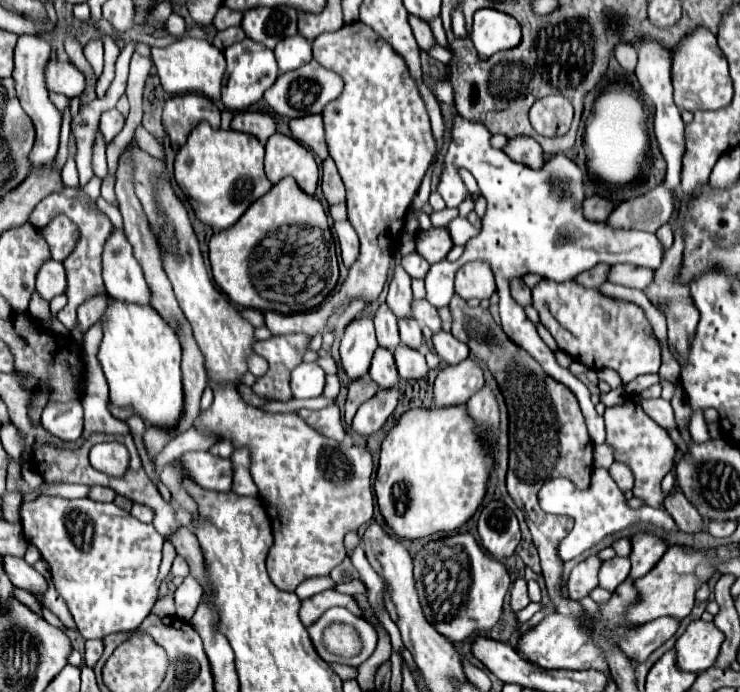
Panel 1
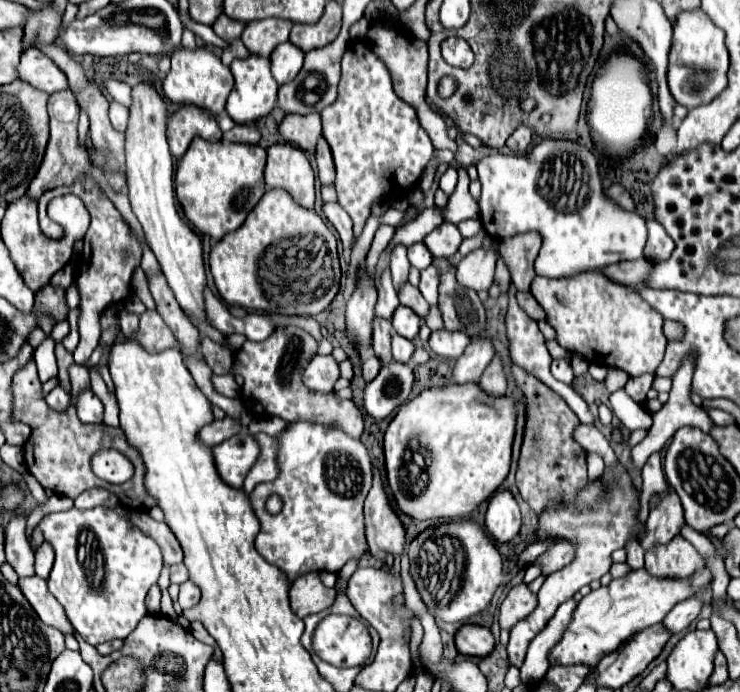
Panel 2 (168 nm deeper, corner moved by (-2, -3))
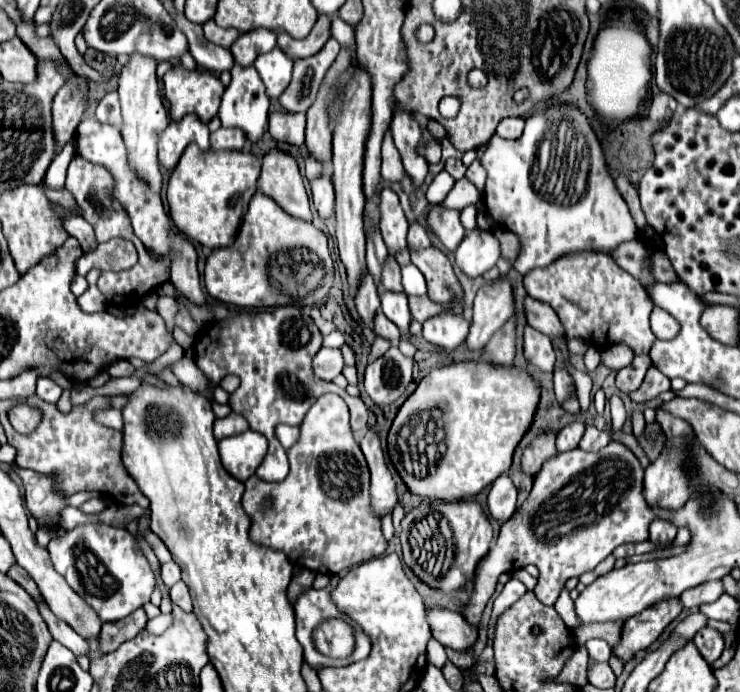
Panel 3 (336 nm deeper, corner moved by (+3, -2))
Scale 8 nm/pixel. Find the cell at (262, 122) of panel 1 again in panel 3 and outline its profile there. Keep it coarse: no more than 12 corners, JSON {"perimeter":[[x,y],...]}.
{"perimeter":[[220,128],[210,134],[212,150],[242,150],[244,132]]}

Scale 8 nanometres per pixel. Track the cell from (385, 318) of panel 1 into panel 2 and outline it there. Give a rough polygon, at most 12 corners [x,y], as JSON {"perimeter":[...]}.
{"perimeter":[[389,269],[381,275],[375,313],[385,321],[393,319],[399,307]]}

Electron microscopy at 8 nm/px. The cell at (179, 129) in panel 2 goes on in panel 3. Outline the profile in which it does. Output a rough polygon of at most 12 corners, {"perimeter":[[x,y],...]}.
{"perimeter":[[196,114],[160,134],[158,160],[174,170],[190,142],[208,150],[208,126]]}

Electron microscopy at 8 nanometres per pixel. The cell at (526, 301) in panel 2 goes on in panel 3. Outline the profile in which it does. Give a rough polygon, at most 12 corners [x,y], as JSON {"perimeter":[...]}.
{"perimeter":[[526,298],[526,320],[548,338],[564,338],[564,326],[548,304]]}

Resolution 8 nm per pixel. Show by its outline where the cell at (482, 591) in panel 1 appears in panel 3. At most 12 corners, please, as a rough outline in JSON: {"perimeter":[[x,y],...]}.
{"perimeter":[[422,500],[402,556],[432,588],[474,578],[492,546],[476,500]]}

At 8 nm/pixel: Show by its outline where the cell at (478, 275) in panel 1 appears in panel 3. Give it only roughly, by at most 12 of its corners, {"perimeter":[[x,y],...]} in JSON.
{"perimeter":[[472,230],[456,250],[456,264],[482,276],[500,258],[490,230]]}

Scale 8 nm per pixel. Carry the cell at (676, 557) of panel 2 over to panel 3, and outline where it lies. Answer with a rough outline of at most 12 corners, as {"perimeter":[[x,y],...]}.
{"perimeter":[[656,518],[650,522],[654,544],[666,546],[678,528],[672,522]]}

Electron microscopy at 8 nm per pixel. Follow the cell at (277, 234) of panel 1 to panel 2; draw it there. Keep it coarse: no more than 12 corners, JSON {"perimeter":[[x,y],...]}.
{"perimeter":[[269,189],[217,241],[223,301],[301,315],[339,291],[337,239]]}

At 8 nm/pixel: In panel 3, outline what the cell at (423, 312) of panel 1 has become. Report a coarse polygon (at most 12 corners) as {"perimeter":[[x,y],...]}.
{"perimeter":[[388,256],[382,270],[382,286],[402,292],[400,266]]}

